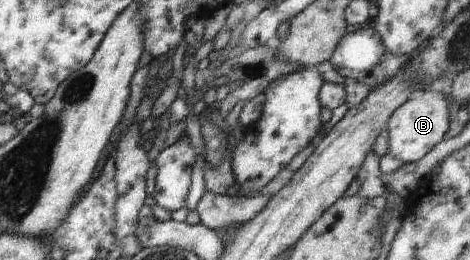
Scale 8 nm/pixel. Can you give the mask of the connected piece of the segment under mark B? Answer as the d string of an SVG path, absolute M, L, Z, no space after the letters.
M439 86L425 90L416 98L407 100L388 119L390 154L405 163L417 161L427 155L449 129L449 102Z

